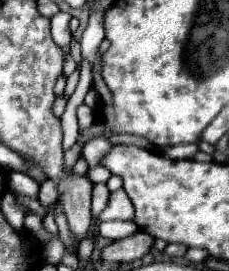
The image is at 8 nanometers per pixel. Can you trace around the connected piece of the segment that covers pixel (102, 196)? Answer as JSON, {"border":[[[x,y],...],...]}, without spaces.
{"border":[[[97,183],[93,189],[93,217],[97,217],[101,213],[101,209],[107,205],[109,199],[109,189],[105,183]]]}

